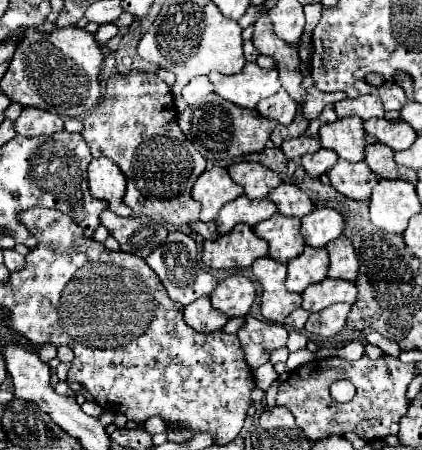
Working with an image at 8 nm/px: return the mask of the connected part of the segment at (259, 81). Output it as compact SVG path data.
M246 63L244 69L236 75L210 73L210 81L220 97L240 105L240 107L256 107L260 99L276 95L280 89L278 71L262 69L256 63Z

